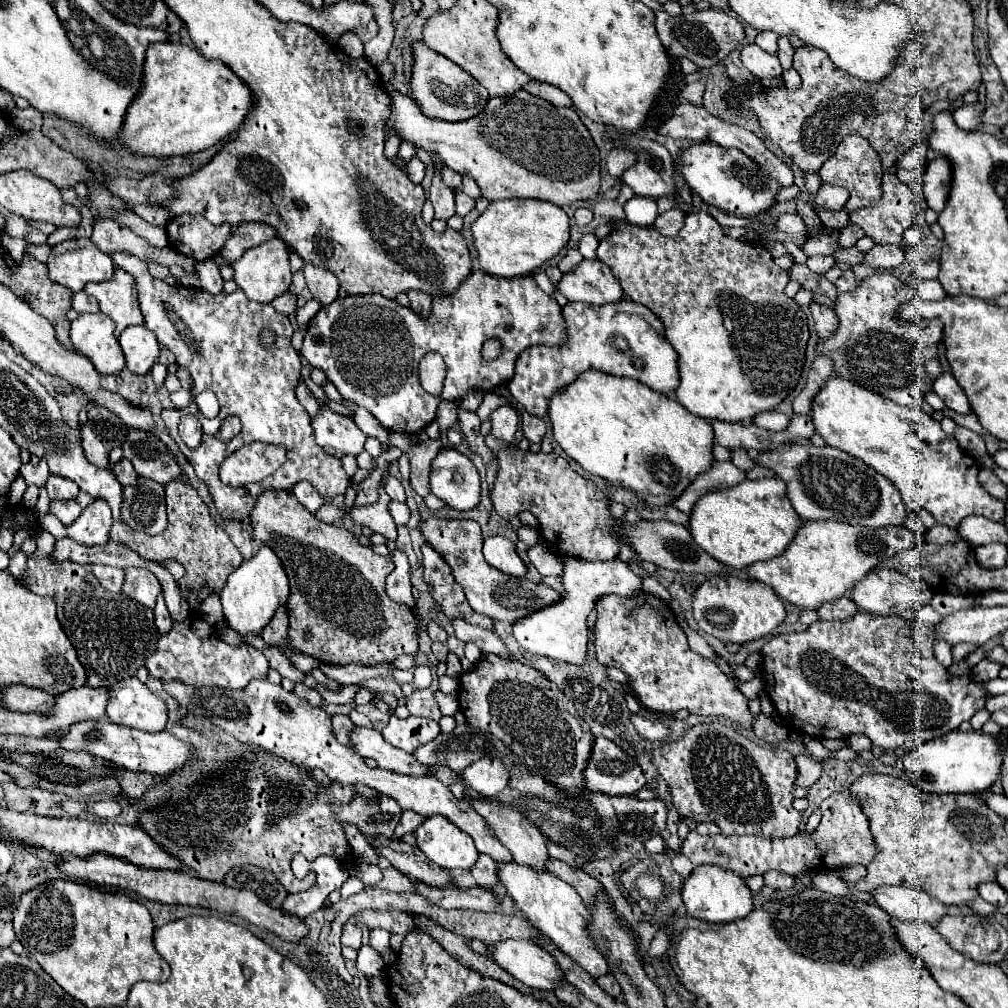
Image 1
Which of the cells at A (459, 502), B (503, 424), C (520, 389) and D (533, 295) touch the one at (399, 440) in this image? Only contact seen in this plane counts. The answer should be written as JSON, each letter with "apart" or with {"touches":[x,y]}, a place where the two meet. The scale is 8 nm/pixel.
{"A":{"touches":[430,469]},"B":"apart","C":"apart","D":{"touches":[400,432]}}

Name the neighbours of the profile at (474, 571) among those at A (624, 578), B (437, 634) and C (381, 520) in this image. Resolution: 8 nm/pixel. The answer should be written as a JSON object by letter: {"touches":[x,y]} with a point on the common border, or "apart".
{"A":{"touches":[538,609]},"B":"apart","C":"apart"}

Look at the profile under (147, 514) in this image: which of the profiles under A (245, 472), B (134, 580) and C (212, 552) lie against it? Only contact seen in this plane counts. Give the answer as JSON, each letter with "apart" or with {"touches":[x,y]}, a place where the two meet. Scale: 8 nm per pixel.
{"A":"apart","B":"apart","C":{"touches":[145,532]}}

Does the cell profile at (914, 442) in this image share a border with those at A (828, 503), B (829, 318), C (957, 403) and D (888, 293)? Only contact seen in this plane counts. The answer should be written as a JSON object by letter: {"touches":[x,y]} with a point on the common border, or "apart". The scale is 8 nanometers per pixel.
{"A":{"touches":[874,470]},"B":"apart","C":"apart","D":{"touches":[874,391]}}

